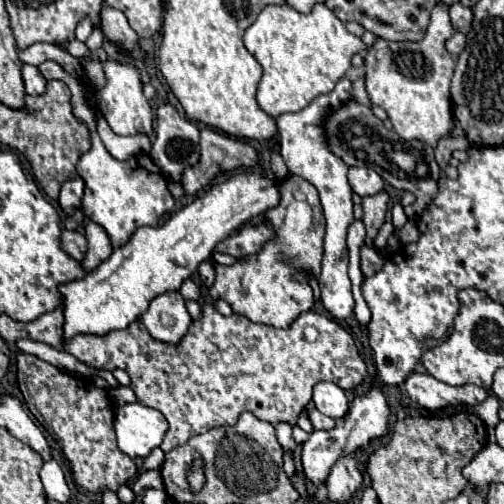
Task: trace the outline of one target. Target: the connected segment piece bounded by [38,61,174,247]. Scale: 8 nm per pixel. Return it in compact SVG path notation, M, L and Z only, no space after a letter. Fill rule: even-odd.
M44 61L42 65L38 65L40 73L46 79L60 79L68 85L72 99L72 113L78 121L86 123L88 131L90 131L90 141L92 147L88 153L84 153L76 165L78 175L84 179L86 189L84 189L84 197L82 197L82 209L84 213L100 223L106 233L110 235L110 243L112 247L122 247L130 235L138 229L138 227L156 227L160 223L160 219L172 211L174 207L174 199L166 189L166 177L162 175L162 171L158 171L158 167L152 163L152 159L148 155L140 155L140 157L130 157L128 161L118 161L114 159L104 143L100 141L98 133L96 133L96 109L86 105L84 101L84 91L82 91L82 83L76 77L70 77L58 63L54 61ZM90 107L90 109L88 109Z

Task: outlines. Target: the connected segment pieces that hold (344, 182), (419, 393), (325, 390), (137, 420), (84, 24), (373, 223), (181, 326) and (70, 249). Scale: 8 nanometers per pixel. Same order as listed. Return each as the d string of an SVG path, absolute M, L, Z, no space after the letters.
M340 79L334 87L334 91L316 97L306 109L298 113L286 113L276 119L278 133L280 133L280 153L284 157L284 163L288 165L292 175L298 175L306 179L310 185L314 185L320 193L320 201L324 207L326 217L326 237L324 237L324 259L322 259L322 275L320 275L320 291L322 291L322 305L330 311L336 319L346 319L354 311L354 299L352 299L352 285L348 279L348 251L346 251L346 229L354 221L354 201L352 201L352 187L348 183L348 167L332 155L322 139L322 117L328 107L334 107L342 101L346 101L352 93L352 81Z
M410 373L404 381L404 389L414 403L418 403L428 411L436 411L458 403L480 405L488 397L488 391L478 385L452 387L434 379L428 373Z
M318 383L314 387L314 397L312 397L316 409L332 419L342 419L348 409L350 409L350 401L344 393L344 389L340 389L334 383Z
M140 403L120 405L114 417L118 449L126 455L148 457L154 447L160 447L168 429L166 417L152 407Z
M86 17L86 19L83 19L75 30L75 37L78 40L87 40L90 33L95 28L95 25L92 23L91 19L89 17Z
M386 191L362 199L362 207L364 207L364 217L362 219L364 219L364 225L366 225L364 245L368 245L368 247L374 247L374 239L378 235L378 229L384 223L386 203L388 203L388 193Z
M168 291L150 301L150 307L140 321L154 339L178 343L178 339L182 339L182 335L188 331L192 317L186 311L184 297L176 291Z
M62 229L60 245L62 245L62 251L68 253L74 261L82 261L82 259L84 259L84 253L86 253L88 241L86 241L86 237L84 237L80 231Z

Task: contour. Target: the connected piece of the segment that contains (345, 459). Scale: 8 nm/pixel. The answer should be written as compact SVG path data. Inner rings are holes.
M348 453L348 455L342 455L328 479L326 479L326 487L328 487L328 499L332 501L346 501L358 487L362 485L362 473L358 469L358 459L354 453Z

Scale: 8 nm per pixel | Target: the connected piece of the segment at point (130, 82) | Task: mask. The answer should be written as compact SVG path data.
M106 61L104 73L108 83L104 89L96 91L96 109L108 121L110 129L116 135L138 135L138 133L152 135L152 107L142 95L142 81L138 69L116 61Z

